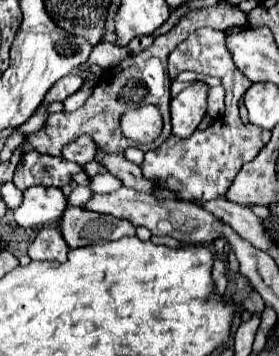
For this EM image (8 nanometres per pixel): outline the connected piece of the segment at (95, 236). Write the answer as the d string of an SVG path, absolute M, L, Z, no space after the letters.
M67 207L65 219L61 223L61 233L71 249L105 243L113 239L121 239L125 235L135 235L135 227L131 221L119 219L113 215L95 213L83 207Z

